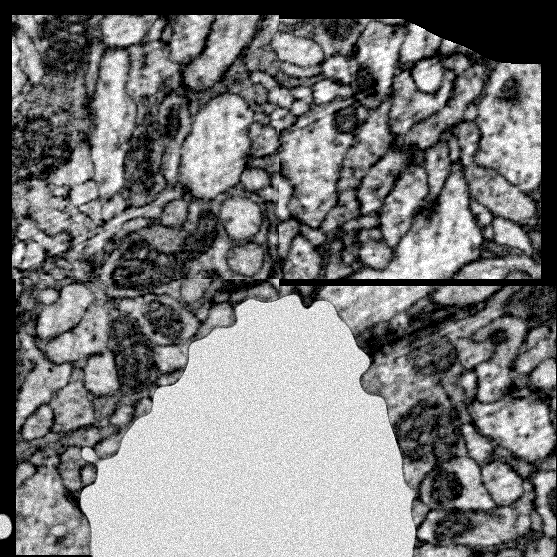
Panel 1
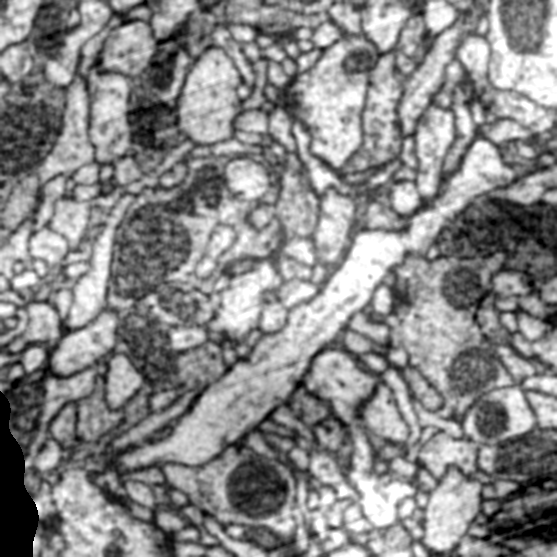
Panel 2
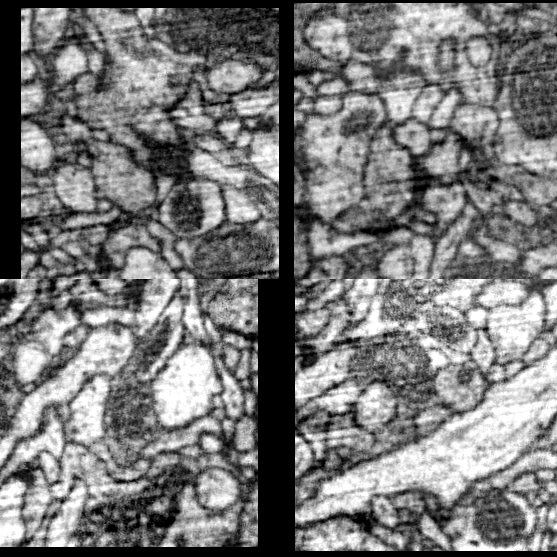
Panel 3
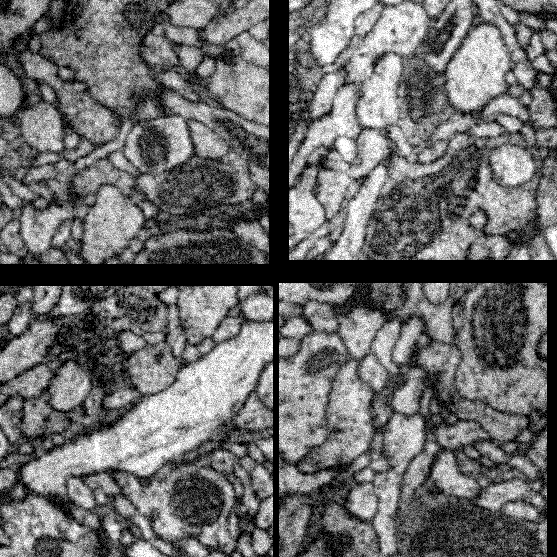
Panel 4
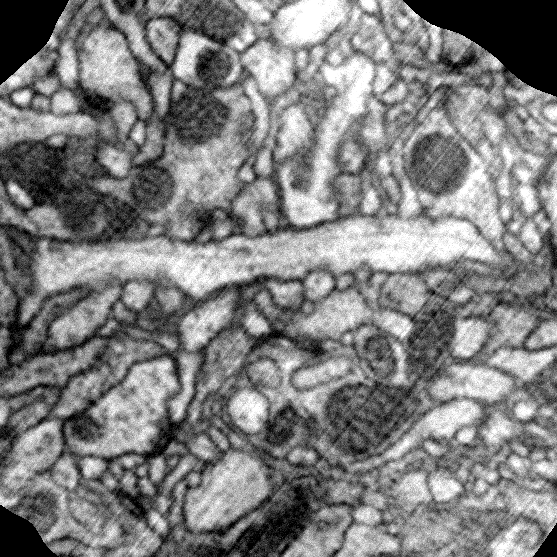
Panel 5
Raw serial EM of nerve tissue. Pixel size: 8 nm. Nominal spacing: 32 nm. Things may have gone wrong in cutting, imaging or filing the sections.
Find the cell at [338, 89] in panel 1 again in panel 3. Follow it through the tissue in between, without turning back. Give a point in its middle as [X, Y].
[339, 87]

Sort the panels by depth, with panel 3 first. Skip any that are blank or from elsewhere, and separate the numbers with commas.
3, 4, 2, 5, 1

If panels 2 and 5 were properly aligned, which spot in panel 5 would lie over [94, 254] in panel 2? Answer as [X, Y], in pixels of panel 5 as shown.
[413, 448]

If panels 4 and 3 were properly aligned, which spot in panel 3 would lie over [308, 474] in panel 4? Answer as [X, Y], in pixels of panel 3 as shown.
[344, 232]

